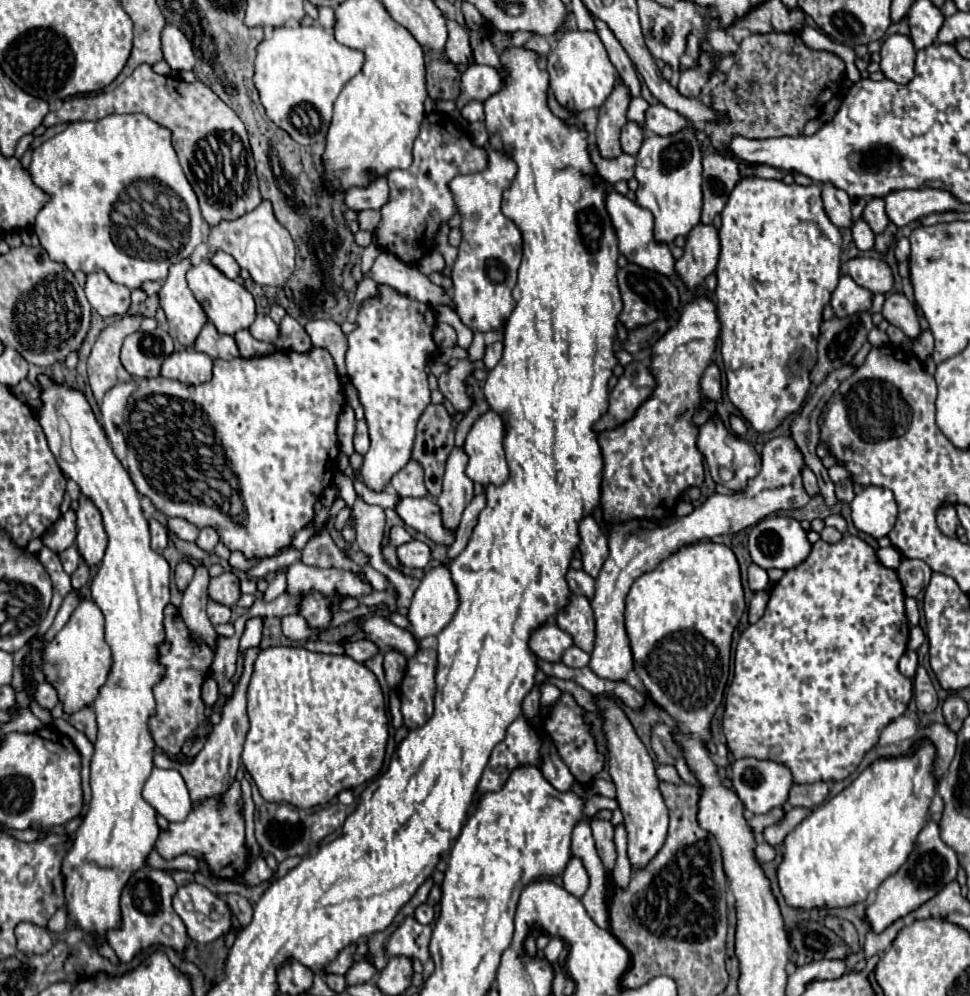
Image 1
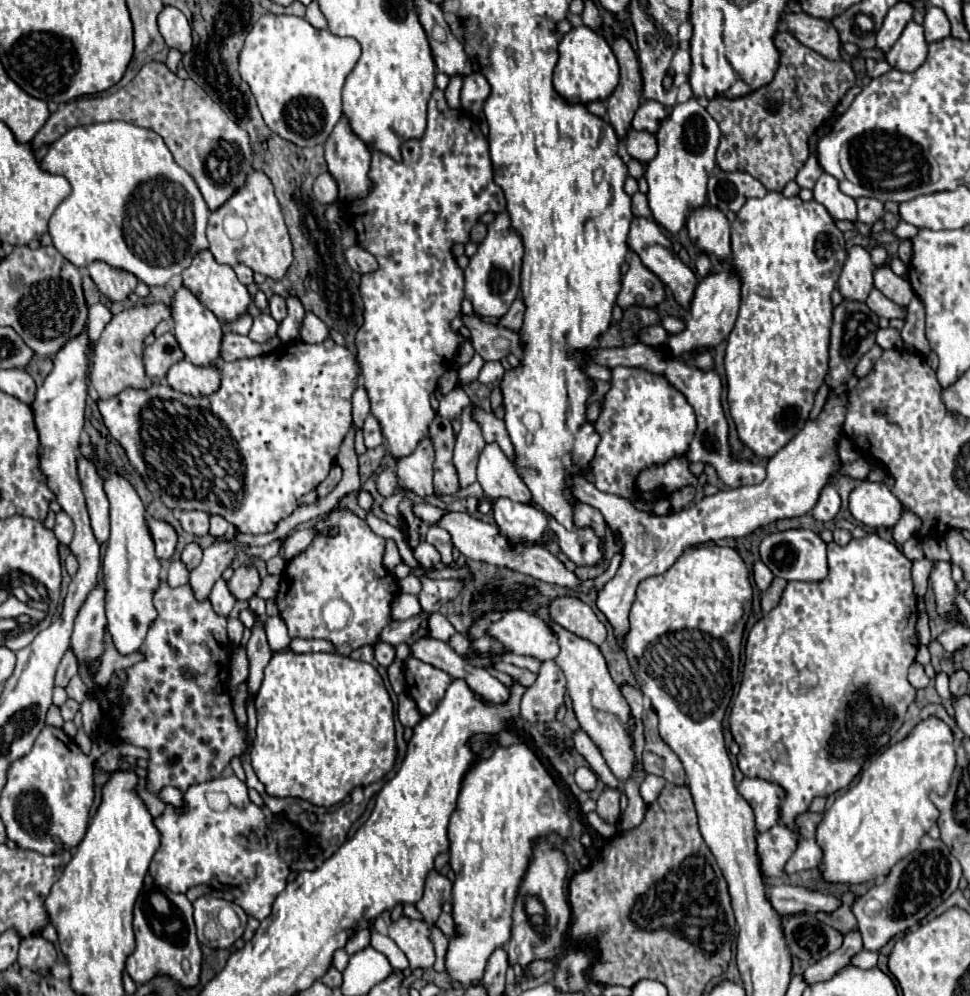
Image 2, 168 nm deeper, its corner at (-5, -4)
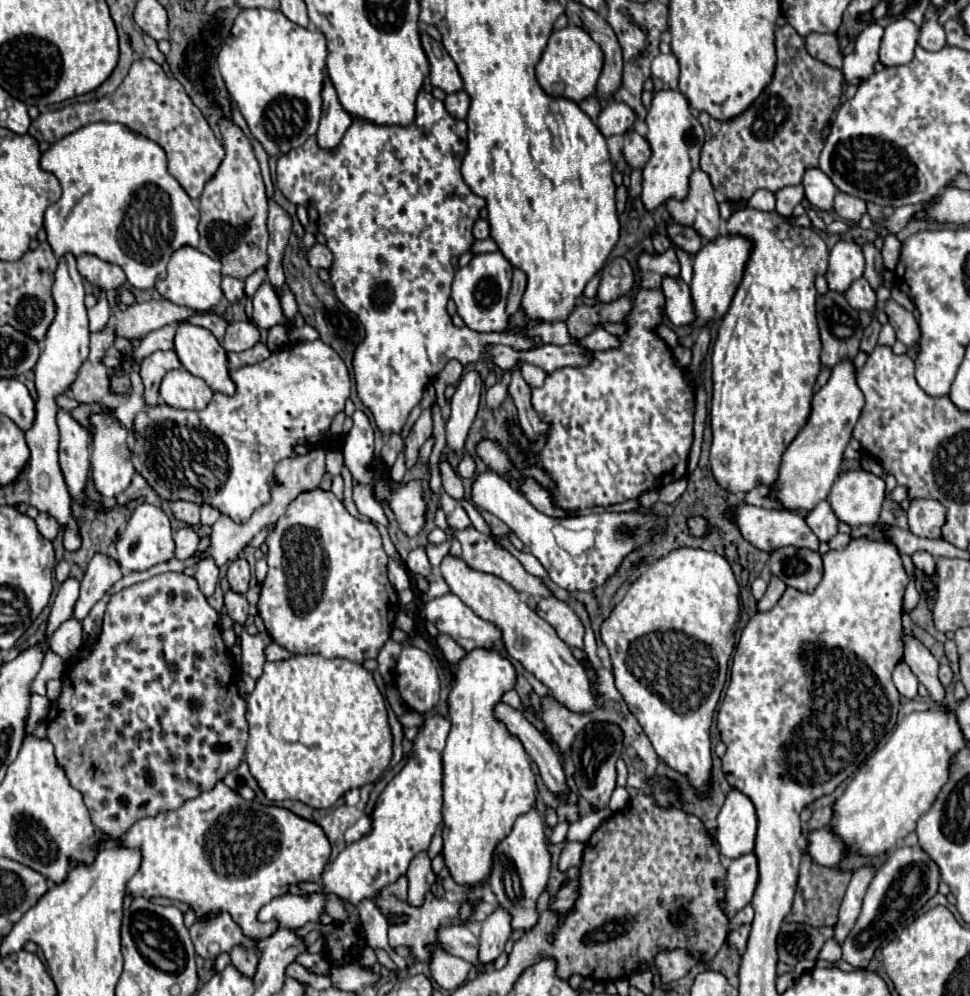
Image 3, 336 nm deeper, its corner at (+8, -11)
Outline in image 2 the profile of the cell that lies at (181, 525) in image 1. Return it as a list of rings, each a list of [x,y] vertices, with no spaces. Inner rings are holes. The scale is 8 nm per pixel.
[[[184,510],[180,512],[180,524],[186,532],[194,536],[206,536],[208,534],[208,514],[202,510]]]

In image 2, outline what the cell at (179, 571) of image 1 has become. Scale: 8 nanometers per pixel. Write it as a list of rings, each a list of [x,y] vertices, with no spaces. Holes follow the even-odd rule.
[[[190,542],[184,550],[182,550],[182,562],[188,566],[188,570],[196,568],[202,560],[202,548],[196,542]]]

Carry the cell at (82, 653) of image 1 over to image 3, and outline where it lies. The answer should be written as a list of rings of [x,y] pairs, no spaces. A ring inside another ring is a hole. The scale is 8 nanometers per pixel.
[[[97,553],[91,563],[89,569],[85,571],[85,577],[81,581],[81,597],[75,603],[75,613],[73,617],[77,617],[77,621],[83,621],[89,611],[93,609],[93,605],[105,597],[105,593],[113,587],[113,583],[117,583],[121,579],[121,569],[119,563],[115,559],[111,559],[109,555]]]

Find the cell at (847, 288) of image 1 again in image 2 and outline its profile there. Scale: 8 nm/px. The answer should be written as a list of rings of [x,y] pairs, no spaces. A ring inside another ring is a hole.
[[[852,246],[848,250],[848,256],[838,280],[838,288],[842,296],[864,302],[866,294],[870,294],[870,290],[874,288],[872,274],[874,274],[874,264],[872,264],[870,252],[862,246]]]

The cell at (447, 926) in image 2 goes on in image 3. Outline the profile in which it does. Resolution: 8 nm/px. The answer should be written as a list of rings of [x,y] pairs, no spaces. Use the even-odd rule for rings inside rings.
[[[449,925],[445,929],[437,929],[437,941],[451,955],[477,963],[479,941],[467,925]]]

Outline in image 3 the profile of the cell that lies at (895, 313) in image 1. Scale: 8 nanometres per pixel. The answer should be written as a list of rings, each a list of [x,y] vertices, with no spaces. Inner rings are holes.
[[[865,277],[857,279],[849,291],[845,293],[845,299],[849,301],[849,305],[853,305],[853,309],[857,311],[867,311],[867,313],[873,313],[873,309],[877,307],[877,295],[875,291],[871,289],[871,285],[867,283]]]

